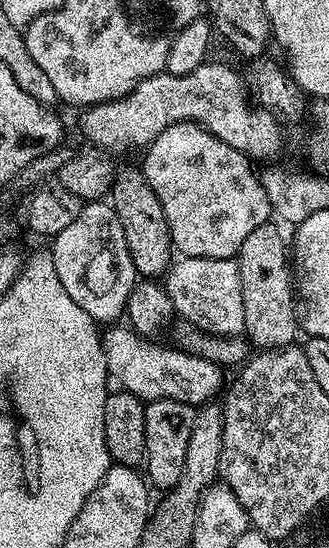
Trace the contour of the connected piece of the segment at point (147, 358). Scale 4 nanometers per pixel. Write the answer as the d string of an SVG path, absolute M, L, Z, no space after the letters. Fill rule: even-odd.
M110 326L102 332L102 349L106 370L118 379L117 387L124 392L139 396L144 402L151 400L175 400L201 406L211 403L214 396L223 391L223 369L211 360L180 351L176 346L161 348L153 339L140 336L129 327Z

